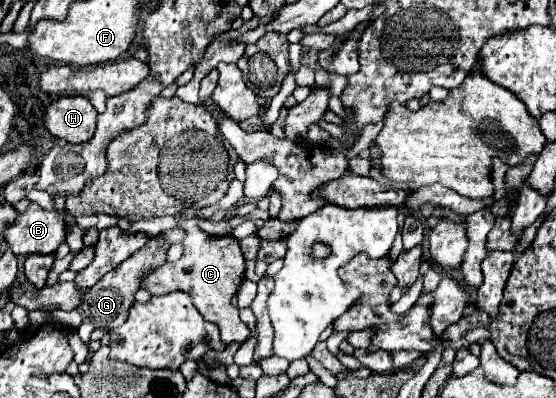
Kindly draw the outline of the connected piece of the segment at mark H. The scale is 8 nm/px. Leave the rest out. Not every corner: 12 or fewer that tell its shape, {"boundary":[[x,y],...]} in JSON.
{"boundary":[[85,96],[55,100],[45,128],[71,144],[95,132],[97,110]]}

